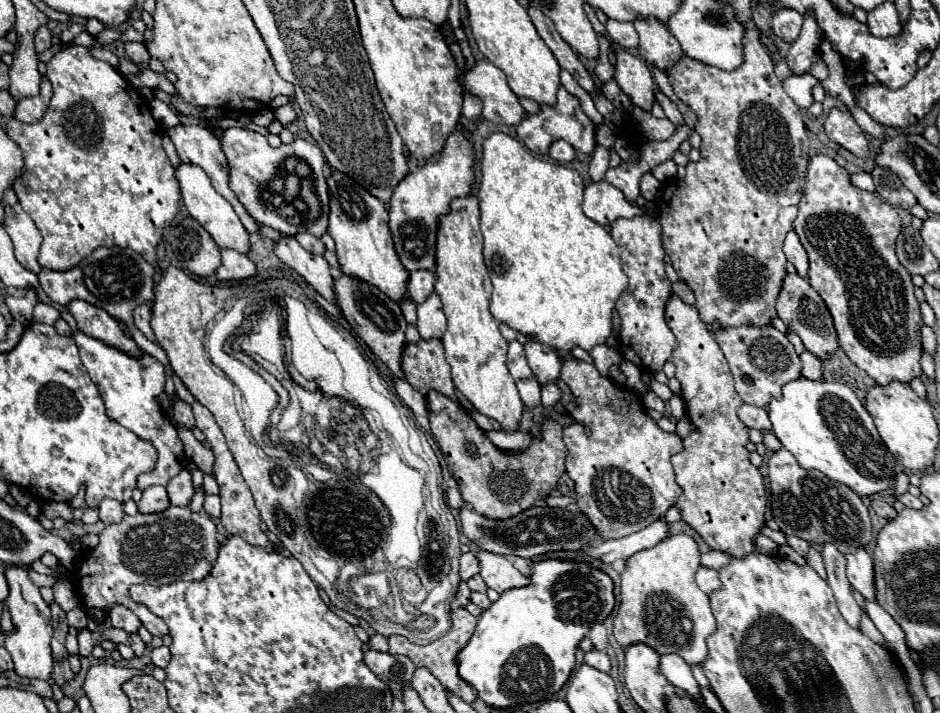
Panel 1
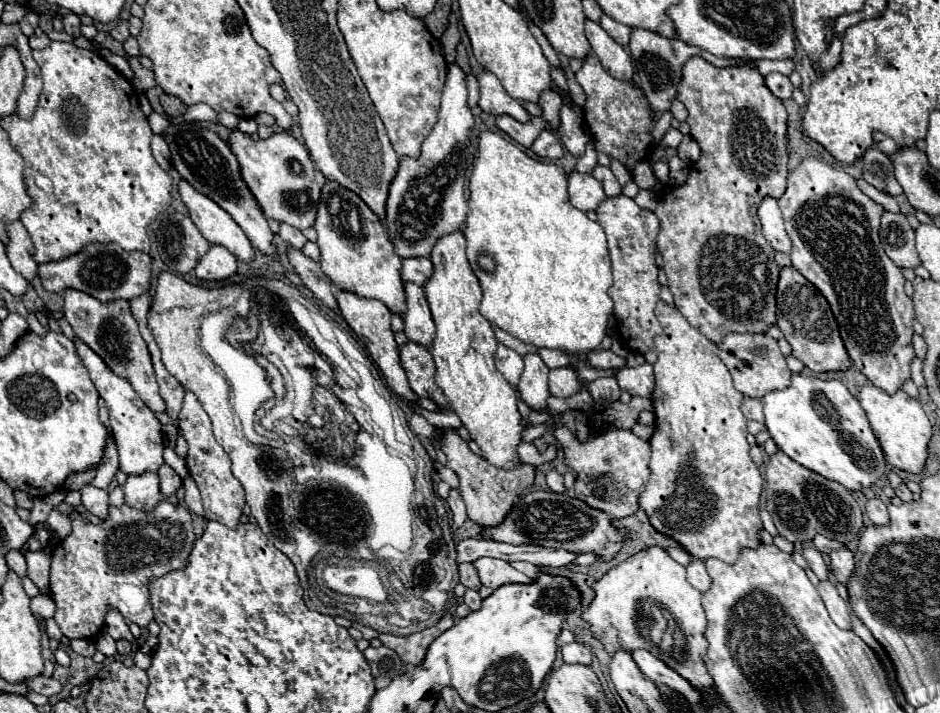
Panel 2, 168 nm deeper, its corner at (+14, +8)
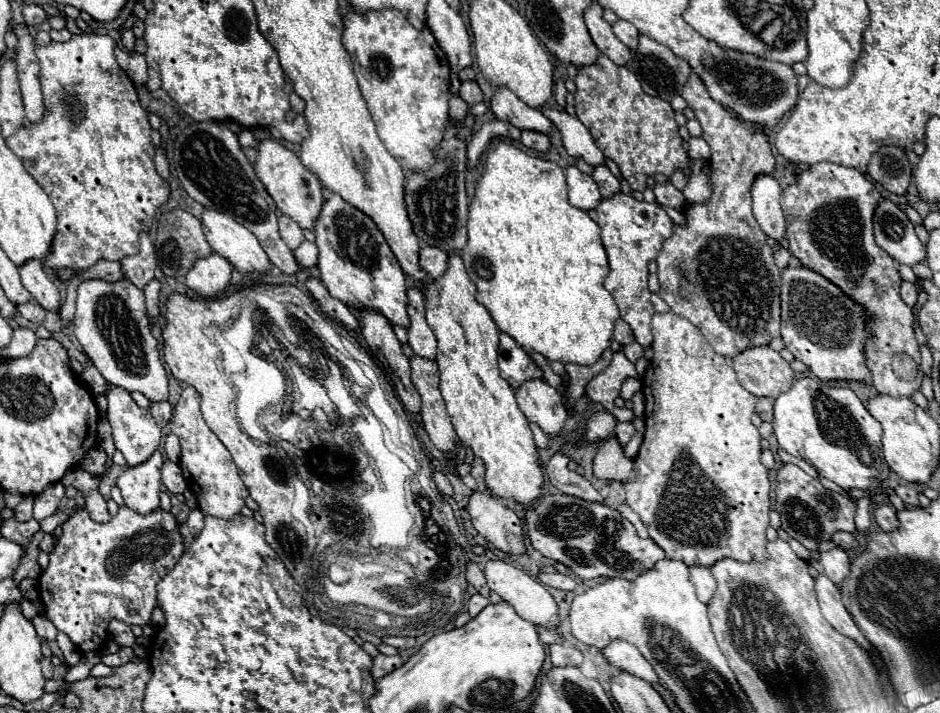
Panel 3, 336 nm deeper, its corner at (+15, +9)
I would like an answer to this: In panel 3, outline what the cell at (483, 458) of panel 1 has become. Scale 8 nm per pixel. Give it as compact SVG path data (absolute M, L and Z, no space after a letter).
M477 457L471 463L471 475L477 481L477 491L473 491L473 495L469 497L469 517L473 527L491 543L495 545L499 551L503 553L525 553L525 545L523 545L523 525L521 519L515 515L513 509L507 509L505 505L497 503L497 497L491 493L491 489L485 485L485 465L481 465L481 461L477 461Z

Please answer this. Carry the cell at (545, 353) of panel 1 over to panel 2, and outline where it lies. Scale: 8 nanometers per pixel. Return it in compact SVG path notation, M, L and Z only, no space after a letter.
M538 354L524 356L524 372L516 390L532 410L544 410L548 398L552 396L548 390L548 372L548 366Z

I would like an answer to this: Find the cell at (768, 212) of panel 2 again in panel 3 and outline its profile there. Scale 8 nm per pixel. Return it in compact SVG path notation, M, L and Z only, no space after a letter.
M759 175L751 187L753 215L761 225L763 233L777 243L785 239L785 217L779 205L781 187L771 175Z

